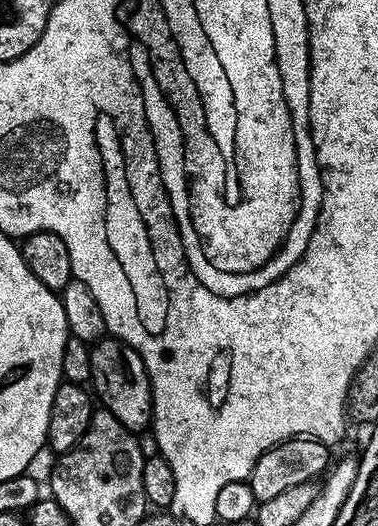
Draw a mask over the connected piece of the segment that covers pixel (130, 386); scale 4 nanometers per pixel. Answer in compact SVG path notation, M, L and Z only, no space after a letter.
M105 337L94 343L90 353L92 387L97 391L97 398L102 399L105 410L114 413L130 432L147 430L152 419L152 387L140 354L115 337Z

